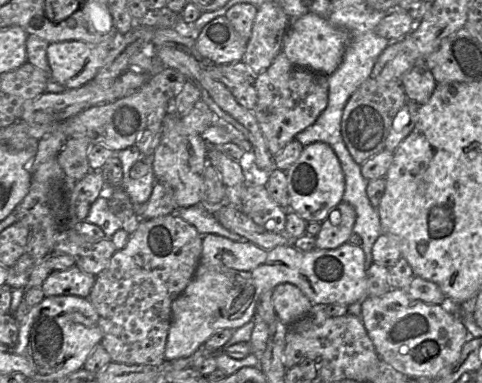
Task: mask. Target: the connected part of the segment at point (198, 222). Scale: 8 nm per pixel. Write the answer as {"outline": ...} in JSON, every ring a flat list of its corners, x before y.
{"outline":[[198,203,193,206,178,208,176,213,183,220,194,226,202,236,206,234,216,234,235,242,248,242,244,237,225,228,203,204]]}

